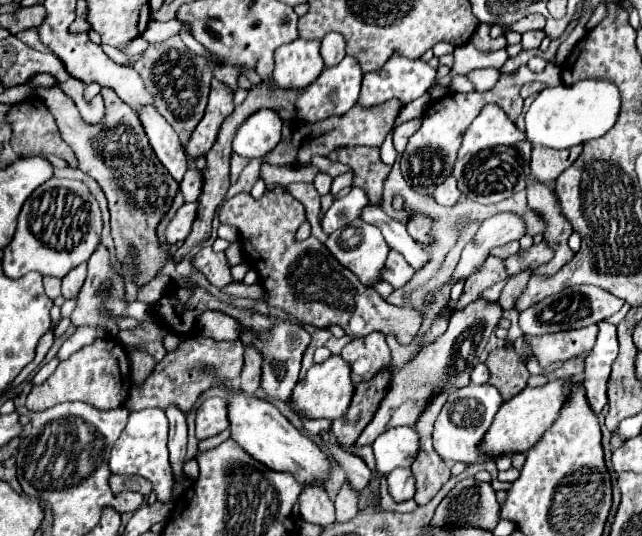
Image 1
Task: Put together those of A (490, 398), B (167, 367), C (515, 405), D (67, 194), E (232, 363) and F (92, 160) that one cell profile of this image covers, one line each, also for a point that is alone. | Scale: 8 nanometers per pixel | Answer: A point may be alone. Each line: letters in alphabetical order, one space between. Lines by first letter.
A
B E
C
D
F

